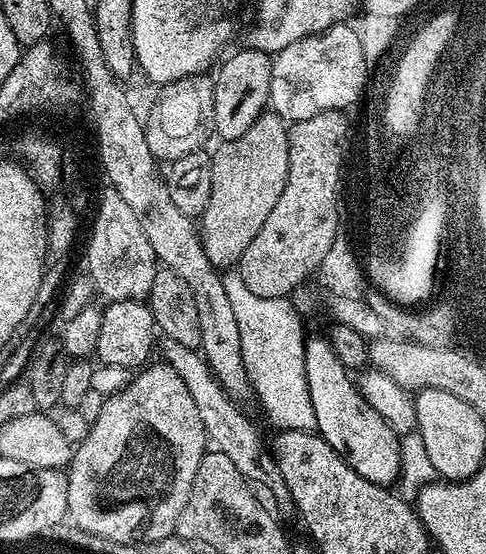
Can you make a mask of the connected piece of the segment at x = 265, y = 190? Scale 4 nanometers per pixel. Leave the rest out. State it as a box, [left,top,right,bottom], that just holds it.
[199,112,289,268]

